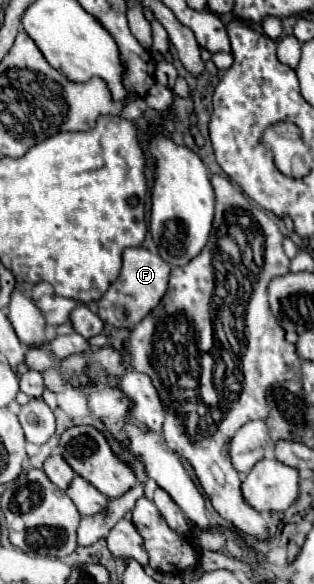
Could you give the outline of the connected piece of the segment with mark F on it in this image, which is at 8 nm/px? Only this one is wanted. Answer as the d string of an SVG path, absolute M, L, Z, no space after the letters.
M125 248L123 266L119 278L111 284L105 296L99 300L99 318L115 328L135 328L163 298L169 280L169 264L159 254L151 254L147 248Z

